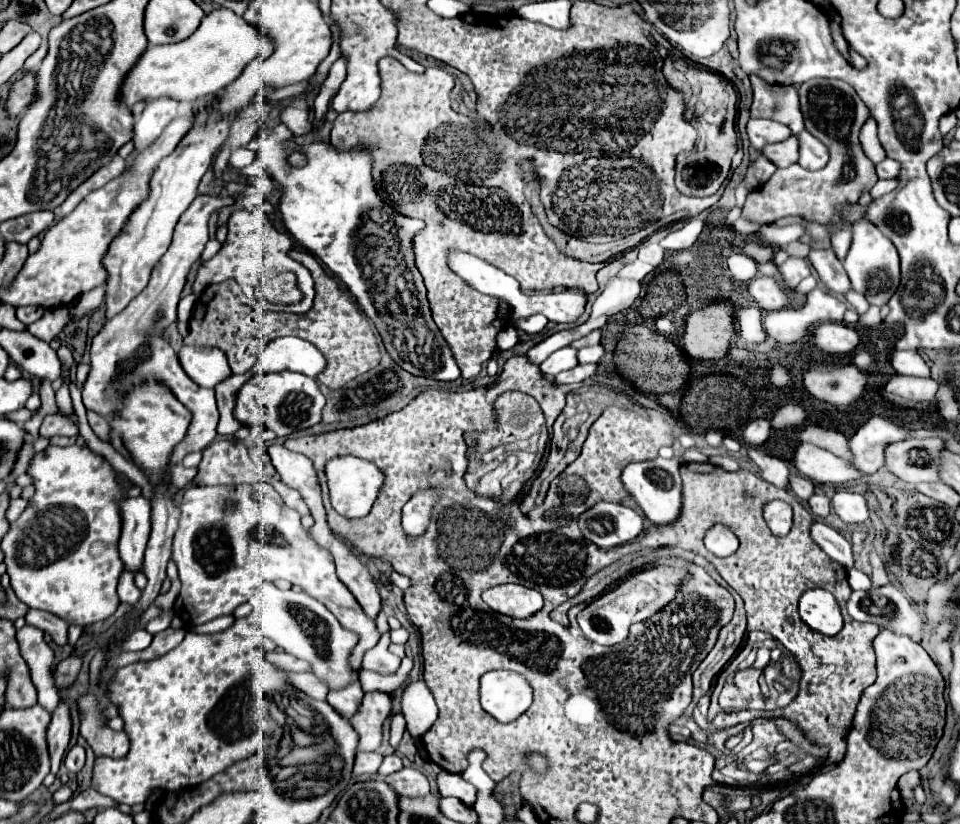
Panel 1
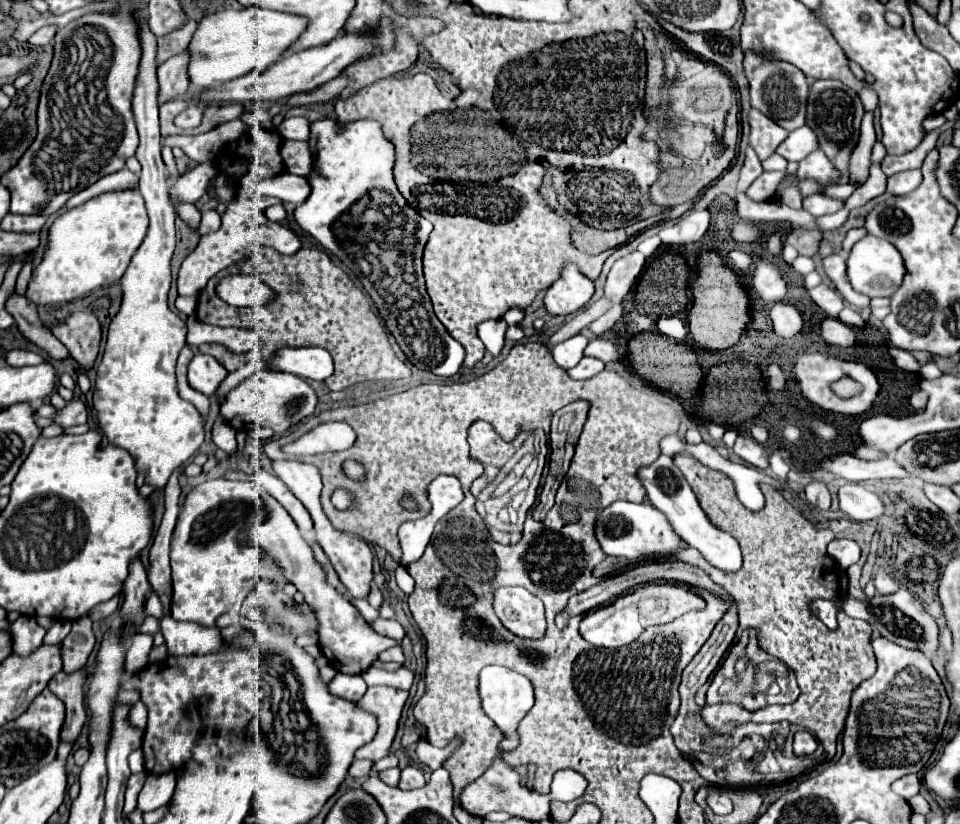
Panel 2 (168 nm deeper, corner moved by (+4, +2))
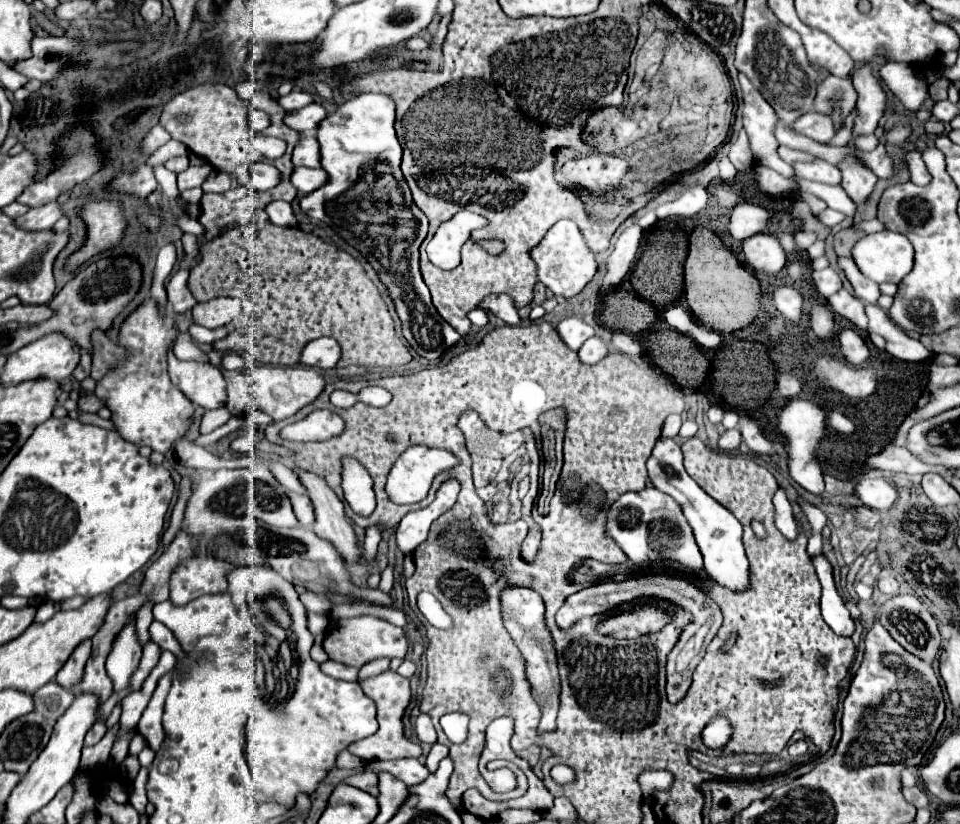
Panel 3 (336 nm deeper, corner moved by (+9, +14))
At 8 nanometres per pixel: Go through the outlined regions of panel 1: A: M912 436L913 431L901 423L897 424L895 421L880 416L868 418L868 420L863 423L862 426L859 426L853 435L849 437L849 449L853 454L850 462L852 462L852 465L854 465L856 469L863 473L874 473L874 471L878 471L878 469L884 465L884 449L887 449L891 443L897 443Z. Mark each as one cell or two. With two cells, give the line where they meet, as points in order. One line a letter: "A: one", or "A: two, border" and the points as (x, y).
A: one

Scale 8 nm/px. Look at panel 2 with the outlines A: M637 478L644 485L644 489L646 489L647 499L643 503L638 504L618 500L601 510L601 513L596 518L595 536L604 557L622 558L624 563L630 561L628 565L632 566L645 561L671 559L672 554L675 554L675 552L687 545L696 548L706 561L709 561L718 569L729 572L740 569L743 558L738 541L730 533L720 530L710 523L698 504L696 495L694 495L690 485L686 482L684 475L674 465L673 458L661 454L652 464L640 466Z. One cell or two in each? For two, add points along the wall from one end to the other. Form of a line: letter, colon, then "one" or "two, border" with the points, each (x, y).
A: two, border (648, 499), (665, 517), (670, 528), (686, 544)

